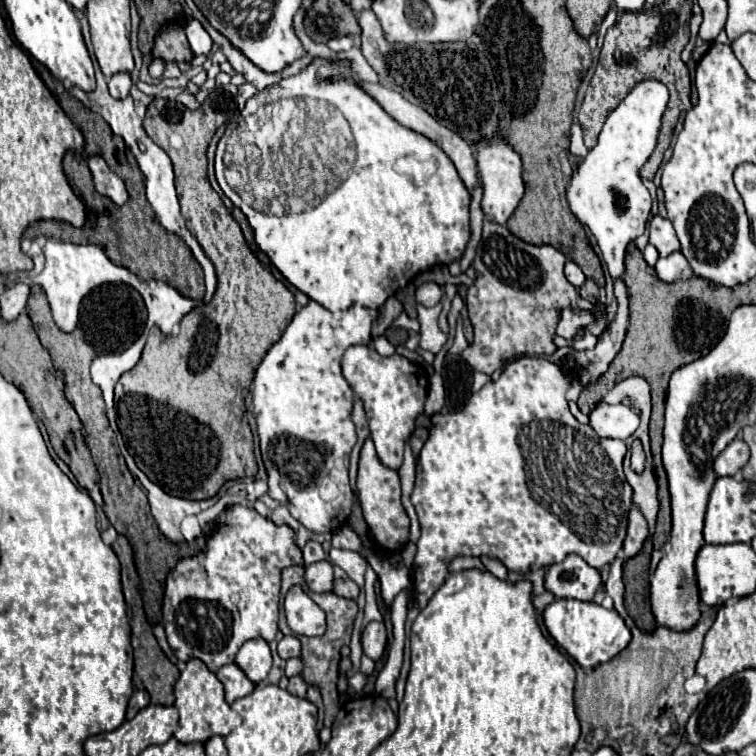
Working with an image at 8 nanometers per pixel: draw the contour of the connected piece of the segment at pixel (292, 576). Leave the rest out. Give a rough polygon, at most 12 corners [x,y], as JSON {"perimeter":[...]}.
{"perimeter":[[291,566],[283,570],[281,598],[293,584],[301,584],[303,588],[303,568]]}

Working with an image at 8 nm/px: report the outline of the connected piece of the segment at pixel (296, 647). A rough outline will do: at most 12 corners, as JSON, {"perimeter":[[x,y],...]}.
{"perimeter":[[285,636],[277,652],[283,660],[301,656],[301,642]]}

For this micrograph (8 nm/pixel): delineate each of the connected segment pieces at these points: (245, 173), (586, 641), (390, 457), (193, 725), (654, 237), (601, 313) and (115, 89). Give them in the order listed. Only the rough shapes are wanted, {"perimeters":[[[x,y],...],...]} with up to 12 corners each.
{"perimeters":[[[313,58],[217,182],[329,312],[461,260],[455,164]],[[555,600],[551,638],[581,668],[615,658],[631,632],[615,610]],[[351,346],[343,376],[365,404],[379,460],[399,470],[427,372]],[[201,660],[175,684],[179,742],[227,736],[241,716]],[[653,216],[649,242],[667,256],[679,250],[669,218]],[[605,302],[593,310],[563,308],[559,312],[557,334],[573,342],[581,328],[599,318],[613,320]],[[117,72],[109,78],[113,98],[125,98],[131,88],[131,76]]]}

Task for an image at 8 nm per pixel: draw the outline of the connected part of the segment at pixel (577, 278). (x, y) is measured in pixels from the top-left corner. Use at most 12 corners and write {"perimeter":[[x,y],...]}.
{"perimeter":[[575,262],[565,264],[567,280],[579,288],[585,274]]}

